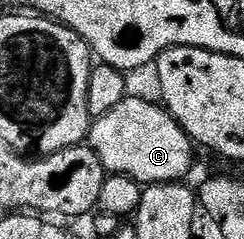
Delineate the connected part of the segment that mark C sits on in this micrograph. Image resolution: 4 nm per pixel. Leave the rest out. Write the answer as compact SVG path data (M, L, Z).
M127 96L108 116L93 119L88 144L100 156L102 169L107 175L122 174L139 184L181 183L194 166L195 143L186 135L186 129L176 121L170 111L156 102L145 102Z

